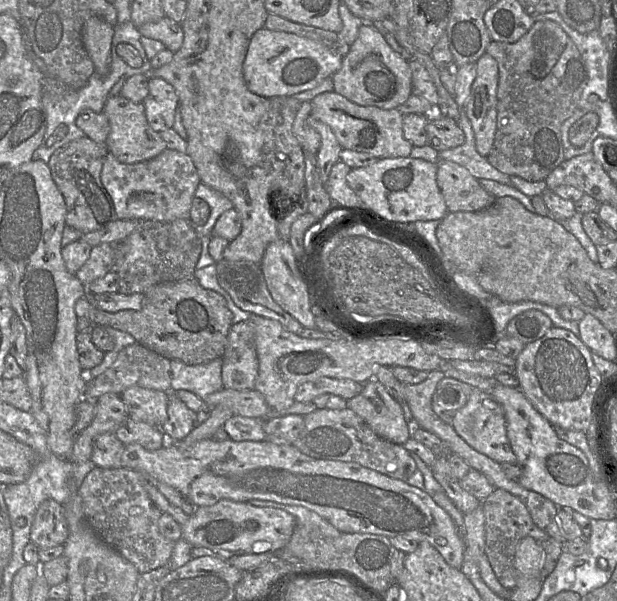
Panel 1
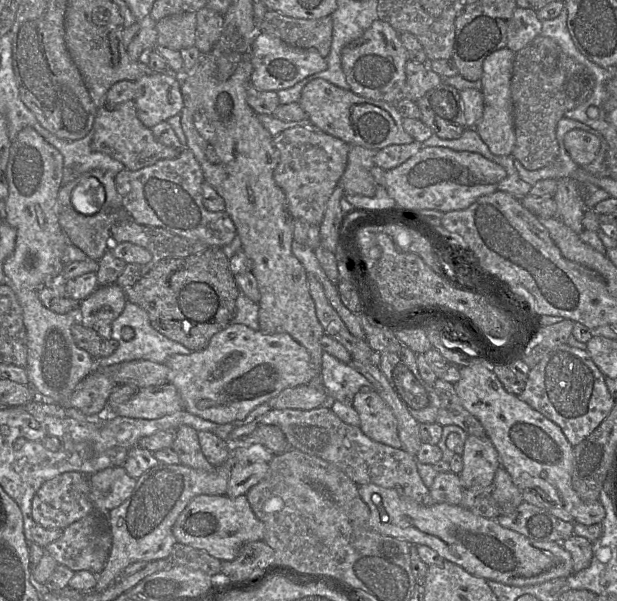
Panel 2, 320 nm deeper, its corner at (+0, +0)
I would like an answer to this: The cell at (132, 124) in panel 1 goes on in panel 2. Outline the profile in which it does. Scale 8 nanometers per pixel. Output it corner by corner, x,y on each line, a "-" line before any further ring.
134,101
106,104
98,109
93,124
91,148
111,156
130,171
140,170
159,160
176,158
181,150
166,146
155,139
152,130
138,119

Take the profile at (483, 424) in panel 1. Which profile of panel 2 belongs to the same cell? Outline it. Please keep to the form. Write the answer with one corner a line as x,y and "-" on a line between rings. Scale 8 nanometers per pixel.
468,435
461,456
463,470
458,476
463,489
489,487
500,467
498,453
489,437

